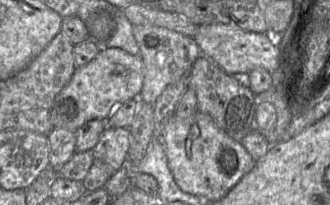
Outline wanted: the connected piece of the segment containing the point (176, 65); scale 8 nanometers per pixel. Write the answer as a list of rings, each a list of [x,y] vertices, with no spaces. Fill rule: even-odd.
[[[133,26],[133,36],[139,47],[139,56],[143,63],[142,88],[137,101],[154,105],[169,85],[188,74],[192,64],[201,53],[194,38],[166,28]]]

